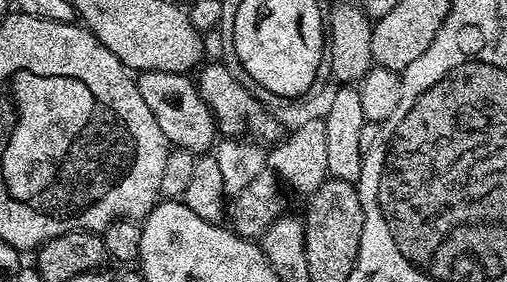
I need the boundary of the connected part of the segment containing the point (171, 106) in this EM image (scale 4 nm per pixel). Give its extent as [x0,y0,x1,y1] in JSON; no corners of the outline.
[136,71,217,155]

